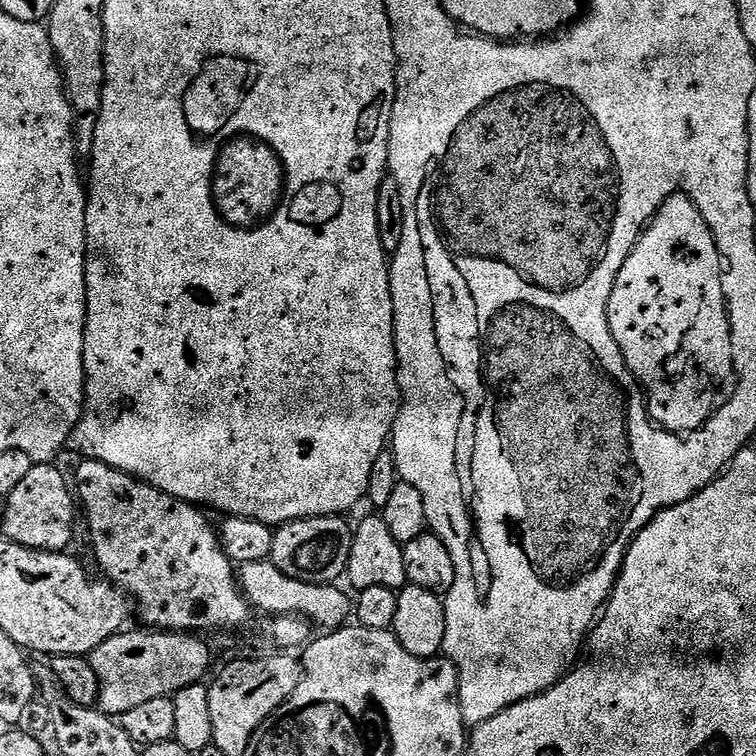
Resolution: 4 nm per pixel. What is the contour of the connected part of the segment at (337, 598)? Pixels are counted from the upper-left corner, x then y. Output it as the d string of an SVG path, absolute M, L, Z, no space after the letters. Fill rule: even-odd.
M271 558L258 562L246 562L239 565L238 579L240 591L253 609L268 612L274 616L302 616L320 630L335 630L345 627L354 612L354 604L342 589L335 583L315 584L302 582L298 578L290 578L290 574L282 574L278 566L274 566ZM320 627L320 628L319 628Z

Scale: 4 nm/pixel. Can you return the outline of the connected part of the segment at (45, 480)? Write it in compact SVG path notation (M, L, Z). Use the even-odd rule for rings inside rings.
M52 462L33 463L30 474L26 474L26 479L6 497L5 504L8 505L4 508L3 535L27 548L36 548L39 552L65 551L72 540L72 523L76 516L78 520L78 508L74 503L69 477L67 480L54 465Z

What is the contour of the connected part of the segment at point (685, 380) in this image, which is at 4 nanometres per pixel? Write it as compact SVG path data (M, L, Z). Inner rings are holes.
M688 196L666 197L640 233L626 262L622 262L608 303L608 325L628 369L646 393L648 415L665 432L696 431L736 393L728 304L722 290L722 257L706 218Z

